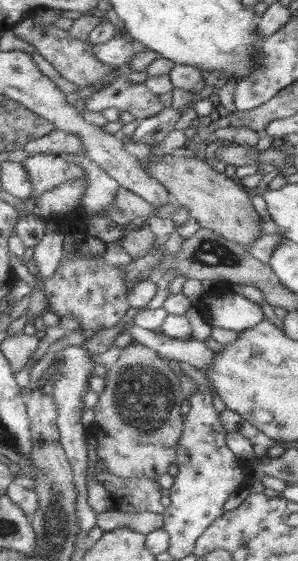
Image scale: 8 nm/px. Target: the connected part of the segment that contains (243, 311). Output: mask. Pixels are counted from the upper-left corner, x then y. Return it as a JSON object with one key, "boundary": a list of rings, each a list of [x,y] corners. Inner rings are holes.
{"boundary":[[[237,293],[212,295],[208,299],[208,317],[210,325],[235,332],[250,329],[264,318],[256,302]]]}

